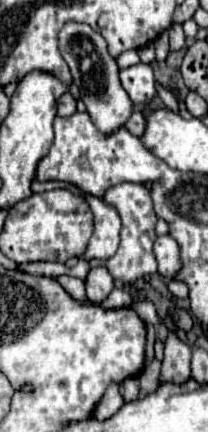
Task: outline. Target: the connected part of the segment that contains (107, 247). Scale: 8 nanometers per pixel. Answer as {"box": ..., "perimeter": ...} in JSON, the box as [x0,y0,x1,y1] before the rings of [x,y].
{"box":[85,195,121,259],"perimeter":[[[85,195],[85,199],[95,215],[95,231],[85,251],[85,259],[109,259],[115,255],[121,241],[121,217],[115,207],[105,203],[101,197]]]}

